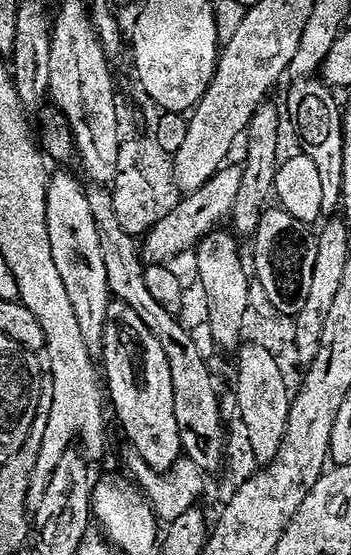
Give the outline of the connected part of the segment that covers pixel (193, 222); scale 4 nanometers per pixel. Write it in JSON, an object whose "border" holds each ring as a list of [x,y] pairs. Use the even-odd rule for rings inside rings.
{"border":[[[227,165],[216,172],[214,178],[206,184],[206,186],[200,188],[198,191],[187,195],[173,207],[170,213],[165,217],[160,218],[158,223],[152,227],[148,235],[145,236],[141,247],[141,256],[144,259],[145,265],[160,264],[165,265],[175,256],[180,253],[189,252],[195,249],[196,245],[208,236],[209,233],[215,231],[221,224],[219,224],[223,219],[224,221],[231,215],[233,210],[234,202],[237,201],[238,191],[241,190],[241,174],[243,169],[239,166]]]}

